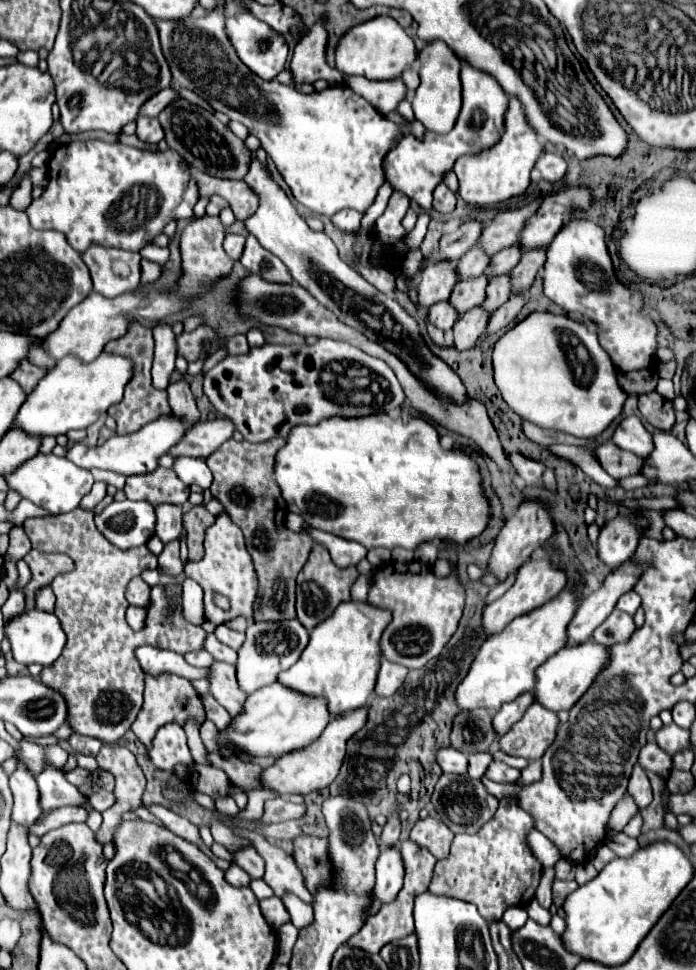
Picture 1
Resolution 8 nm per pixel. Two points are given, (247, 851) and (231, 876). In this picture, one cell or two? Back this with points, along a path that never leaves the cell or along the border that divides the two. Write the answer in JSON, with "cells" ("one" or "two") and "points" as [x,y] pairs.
{"cells":"two","points":[[233,863],[236,863],[238,866],[240,866],[240,868],[243,868],[251,876],[251,879]]}

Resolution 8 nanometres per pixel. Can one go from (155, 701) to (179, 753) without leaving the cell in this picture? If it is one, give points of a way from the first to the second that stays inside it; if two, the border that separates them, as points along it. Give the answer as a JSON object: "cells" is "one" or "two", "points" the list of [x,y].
{"cells":"two","points":[[148,748],[151,747],[151,741],[154,739],[156,732],[164,724],[170,722],[177,722],[183,725]]}

